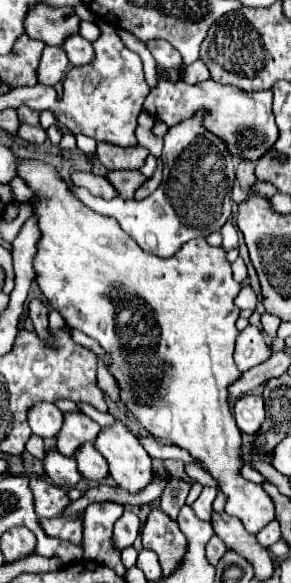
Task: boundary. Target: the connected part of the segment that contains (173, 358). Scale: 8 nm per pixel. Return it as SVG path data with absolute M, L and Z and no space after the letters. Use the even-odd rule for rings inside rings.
M23 159L19 163L19 175L41 199L35 209L43 233L37 245L35 273L49 305L67 319L69 327L75 327L101 343L103 351L111 357L109 373L117 379L121 403L127 411L153 437L189 451L189 455L199 461L199 467L211 473L217 481L217 491L227 497L225 513L241 519L245 529L257 535L257 531L275 519L275 507L261 485L241 477L243 439L229 409L227 387L241 377L241 371L233 361L235 339L239 335L235 323L241 310L233 301L243 289L243 283L233 279L231 267L225 261L225 249L211 247L203 237L197 237L185 243L181 251L169 259L147 255L111 217L87 209L69 191L69 185L53 167L41 161ZM115 293L125 293L139 301L137 305L121 305Z

